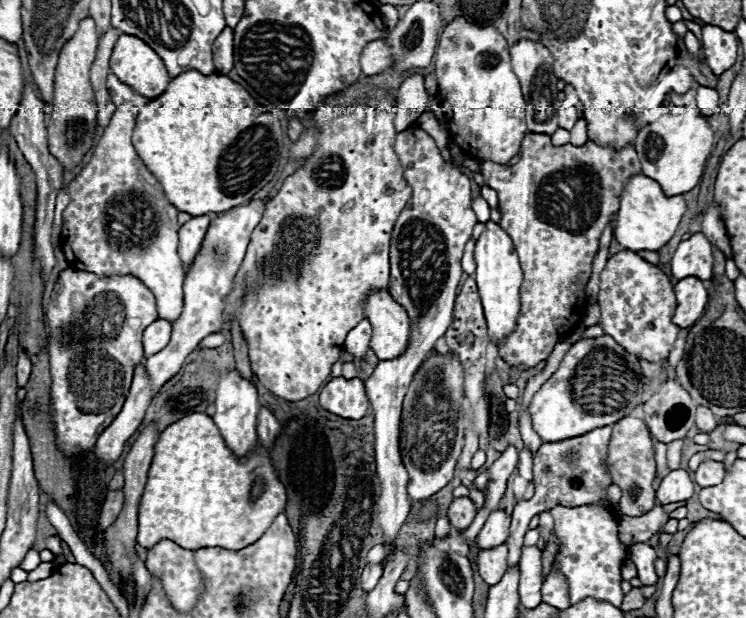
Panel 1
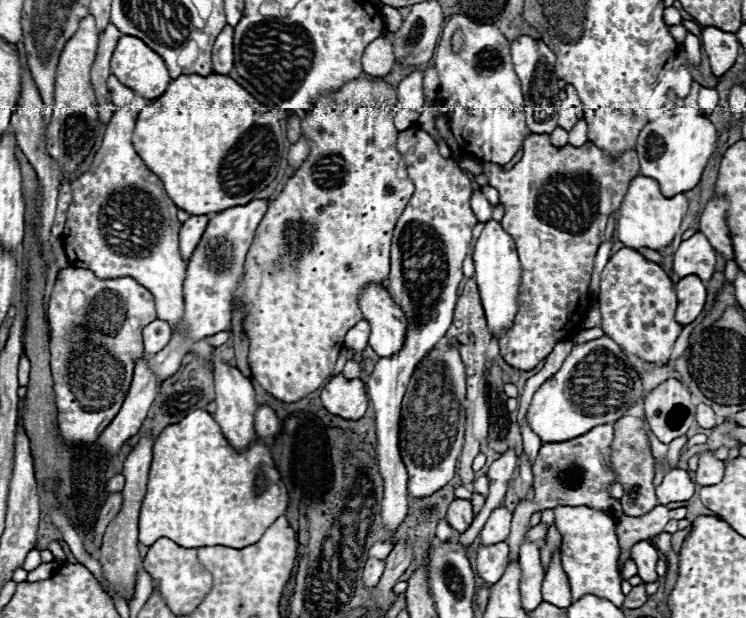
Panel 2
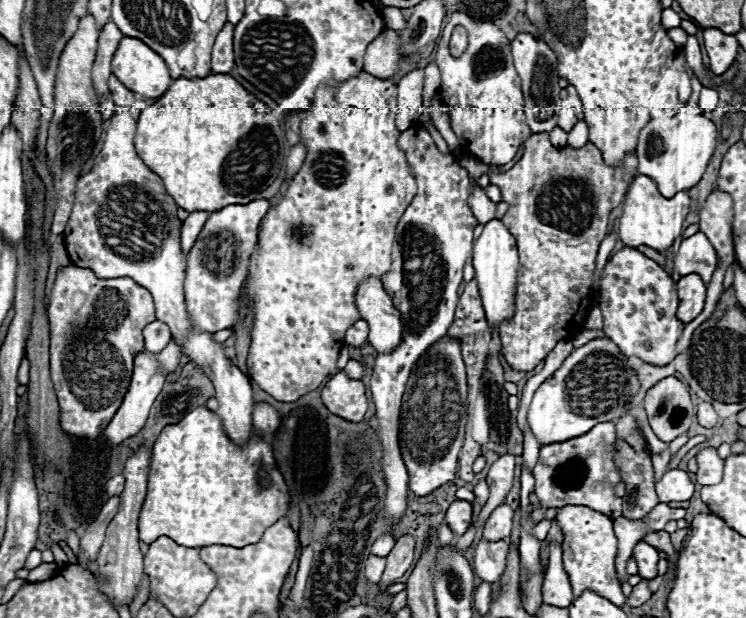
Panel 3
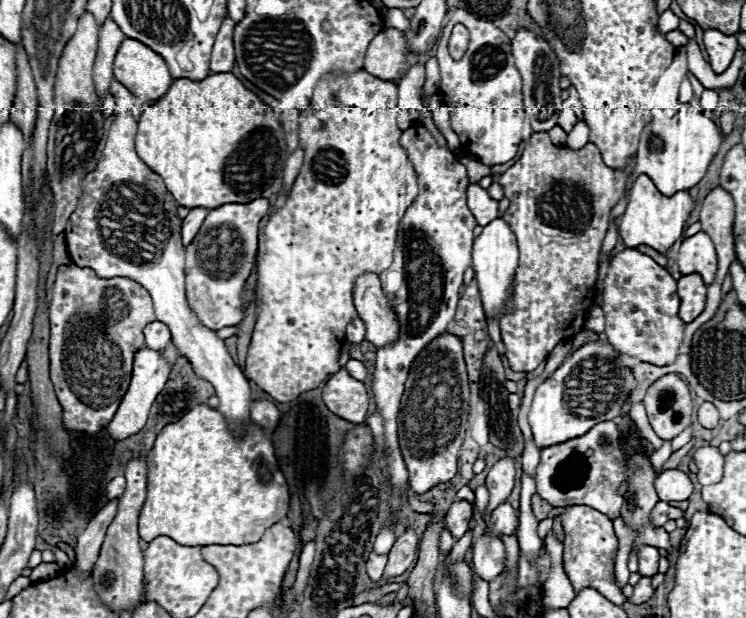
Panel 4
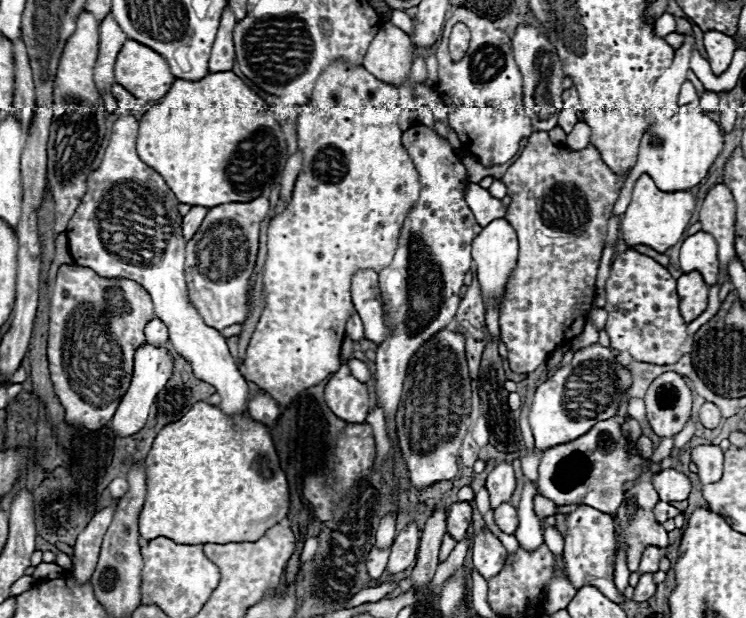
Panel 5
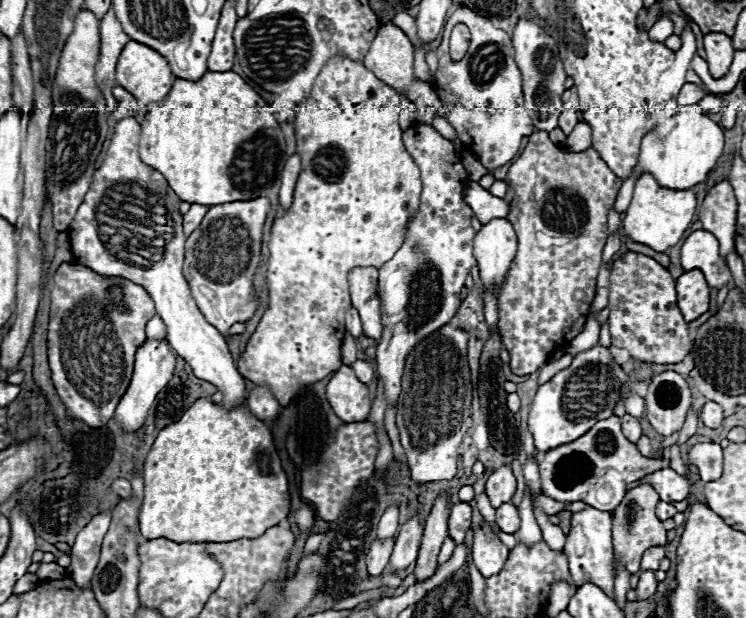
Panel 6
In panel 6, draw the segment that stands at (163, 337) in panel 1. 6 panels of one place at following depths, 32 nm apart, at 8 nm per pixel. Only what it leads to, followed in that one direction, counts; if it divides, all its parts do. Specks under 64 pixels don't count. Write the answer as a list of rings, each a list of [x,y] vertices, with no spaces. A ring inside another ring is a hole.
[[[158,316],[150,318],[150,322],[146,324],[146,336],[156,338],[156,340],[166,338],[166,328],[164,328],[164,324],[162,324],[162,320]]]

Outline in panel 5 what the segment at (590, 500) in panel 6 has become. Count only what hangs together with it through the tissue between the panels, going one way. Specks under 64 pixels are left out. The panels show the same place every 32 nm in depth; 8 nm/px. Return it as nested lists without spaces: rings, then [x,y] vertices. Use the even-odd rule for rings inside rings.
[[[618,418],[600,420],[594,424],[584,436],[558,444],[554,448],[548,448],[540,460],[538,468],[538,492],[550,500],[554,500],[560,506],[568,504],[586,504],[600,512],[606,512],[610,516],[616,516],[618,506],[624,500],[624,484],[636,480],[648,466],[650,472],[673,468],[676,460],[686,452],[681,449],[676,457],[669,457],[667,460],[656,464],[652,460],[646,460],[640,456],[634,444],[630,444],[622,432]]]

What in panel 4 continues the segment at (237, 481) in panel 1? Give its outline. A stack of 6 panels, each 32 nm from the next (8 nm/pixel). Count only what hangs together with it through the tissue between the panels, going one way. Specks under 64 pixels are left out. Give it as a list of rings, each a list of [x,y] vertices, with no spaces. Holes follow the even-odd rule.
[[[194,406],[178,422],[160,430],[148,454],[148,494],[140,512],[140,538],[150,542],[156,536],[168,536],[184,546],[208,544],[252,544],[288,512],[288,484],[278,468],[274,446],[264,428],[248,422],[242,436],[234,436],[226,418],[206,406]]]

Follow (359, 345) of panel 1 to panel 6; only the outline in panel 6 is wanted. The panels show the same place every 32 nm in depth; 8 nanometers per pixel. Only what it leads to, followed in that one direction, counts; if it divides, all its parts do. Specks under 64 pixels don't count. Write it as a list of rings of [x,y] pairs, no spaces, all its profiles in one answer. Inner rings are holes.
[[[348,308],[348,312],[346,312],[346,332],[350,332],[352,336],[362,334],[362,324],[360,324],[360,316],[358,316],[356,308]]]

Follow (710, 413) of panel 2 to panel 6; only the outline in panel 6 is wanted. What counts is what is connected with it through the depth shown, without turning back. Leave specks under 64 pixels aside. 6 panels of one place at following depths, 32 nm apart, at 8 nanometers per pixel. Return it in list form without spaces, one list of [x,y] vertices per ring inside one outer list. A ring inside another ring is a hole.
[[[706,402],[702,406],[702,410],[700,410],[700,418],[708,428],[718,428],[722,424],[722,420],[724,420],[724,410],[716,402]]]

